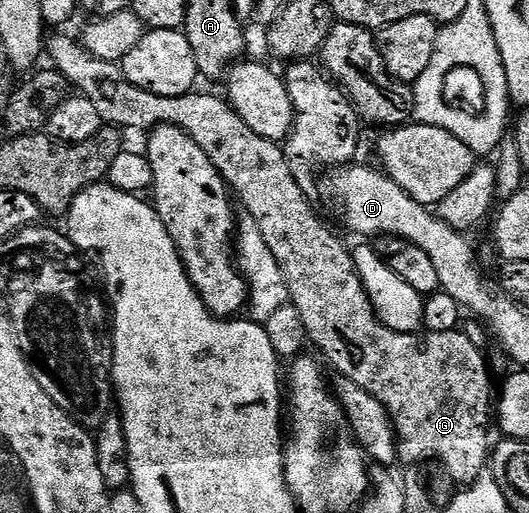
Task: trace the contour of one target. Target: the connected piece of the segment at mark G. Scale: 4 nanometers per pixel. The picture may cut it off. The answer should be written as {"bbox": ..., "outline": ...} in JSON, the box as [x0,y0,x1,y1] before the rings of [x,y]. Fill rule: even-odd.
{"bbox":[47,32,494,484],"outline":[[[56,32],[53,38],[51,35],[47,39],[47,57],[52,57],[51,65],[66,78],[69,87],[98,108],[101,123],[125,131],[143,132],[150,132],[156,126],[180,126],[194,140],[194,144],[198,144],[198,148],[210,156],[210,164],[214,164],[238,202],[240,197],[244,205],[243,213],[258,224],[262,240],[266,240],[270,252],[274,252],[274,260],[278,260],[288,285],[290,305],[298,308],[302,324],[306,324],[309,343],[321,350],[319,353],[323,361],[329,367],[332,365],[336,374],[354,380],[358,388],[366,388],[366,392],[382,400],[386,412],[390,412],[396,429],[396,443],[400,445],[399,461],[415,464],[429,461],[435,456],[440,465],[448,469],[453,483],[471,484],[479,480],[490,466],[488,417],[491,419],[494,414],[494,390],[492,394],[488,362],[483,352],[464,335],[465,331],[403,334],[386,328],[370,304],[366,288],[356,271],[352,250],[344,247],[343,240],[316,215],[312,207],[313,199],[302,192],[298,180],[294,180],[294,172],[290,172],[290,164],[286,164],[281,143],[258,136],[258,132],[248,127],[246,120],[242,120],[242,116],[238,116],[238,112],[234,112],[232,105],[223,97],[215,98],[212,94],[199,92],[158,96],[154,92],[146,92],[146,88],[130,84],[117,63],[95,58],[77,39],[75,42],[64,33],[68,32]]]}

